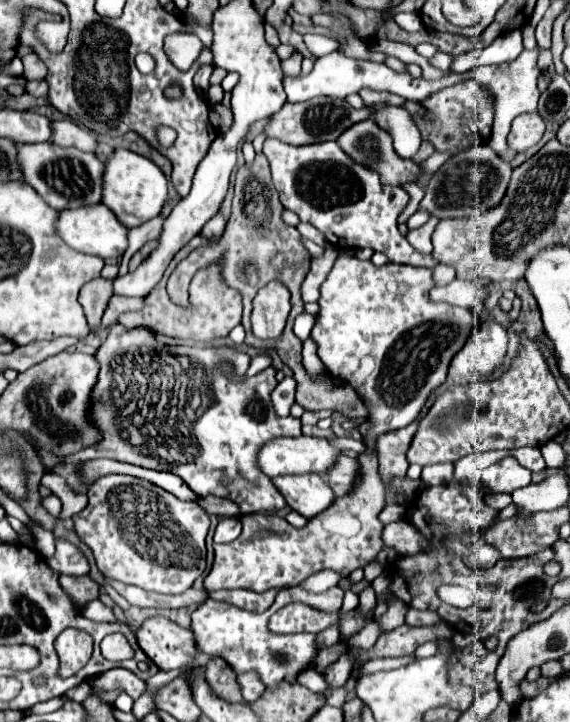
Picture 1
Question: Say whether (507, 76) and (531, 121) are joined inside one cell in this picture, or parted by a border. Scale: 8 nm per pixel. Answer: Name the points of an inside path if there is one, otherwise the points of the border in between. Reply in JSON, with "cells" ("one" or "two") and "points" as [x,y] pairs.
{"cells":"two","points":[[509,152],[508,136],[511,130],[511,123],[514,121],[514,118],[526,112],[537,111]]}

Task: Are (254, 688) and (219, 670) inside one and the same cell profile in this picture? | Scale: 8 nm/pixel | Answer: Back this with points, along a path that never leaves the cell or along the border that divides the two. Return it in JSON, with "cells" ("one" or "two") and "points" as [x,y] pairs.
{"cells":"two","points":[[237,675],[237,681],[240,683],[241,693],[244,697],[245,703]]}

